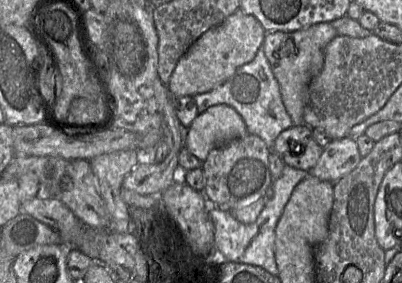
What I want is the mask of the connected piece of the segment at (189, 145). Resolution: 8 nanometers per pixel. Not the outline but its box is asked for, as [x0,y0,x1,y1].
[185,104,248,162]

